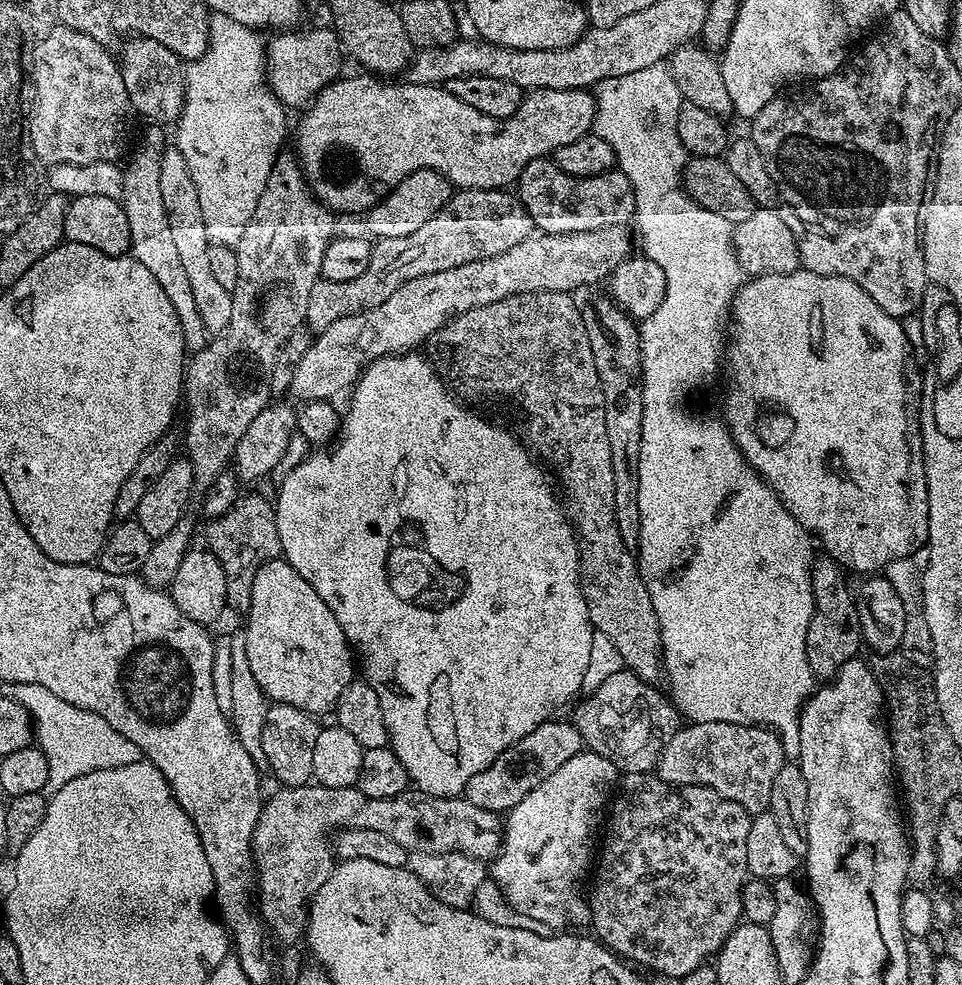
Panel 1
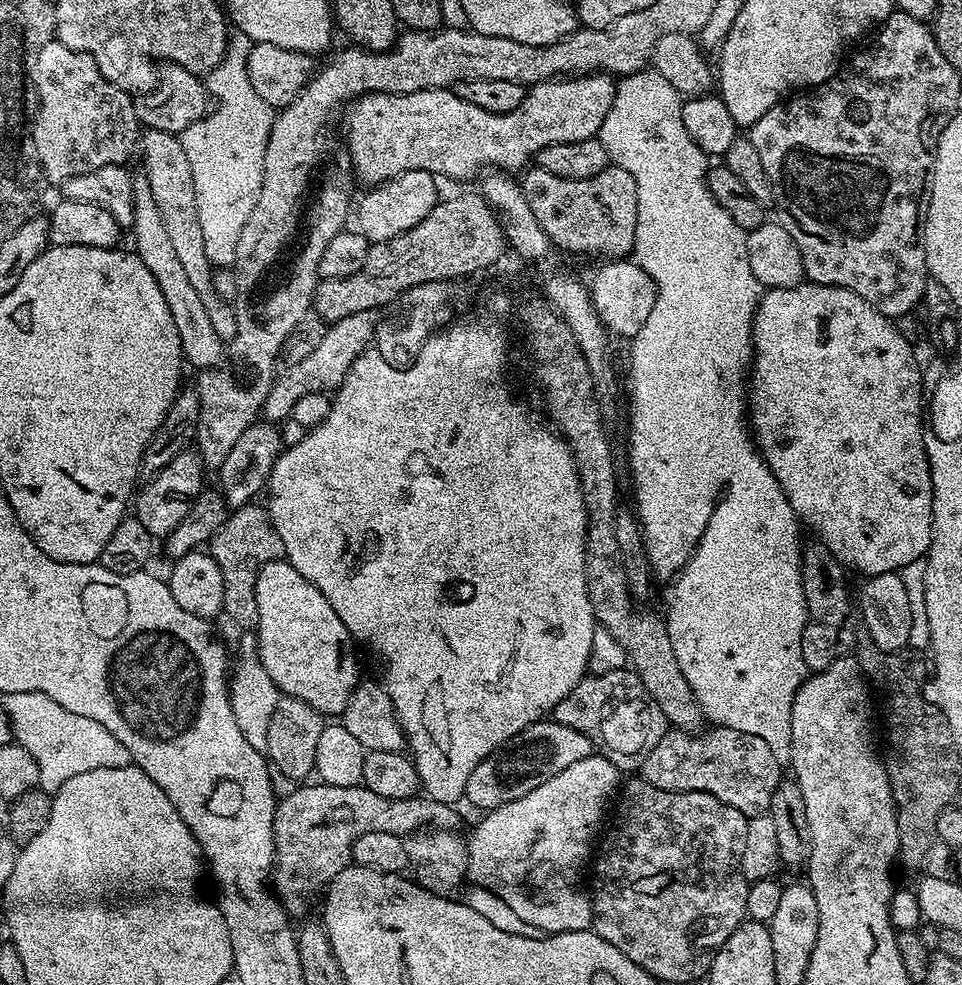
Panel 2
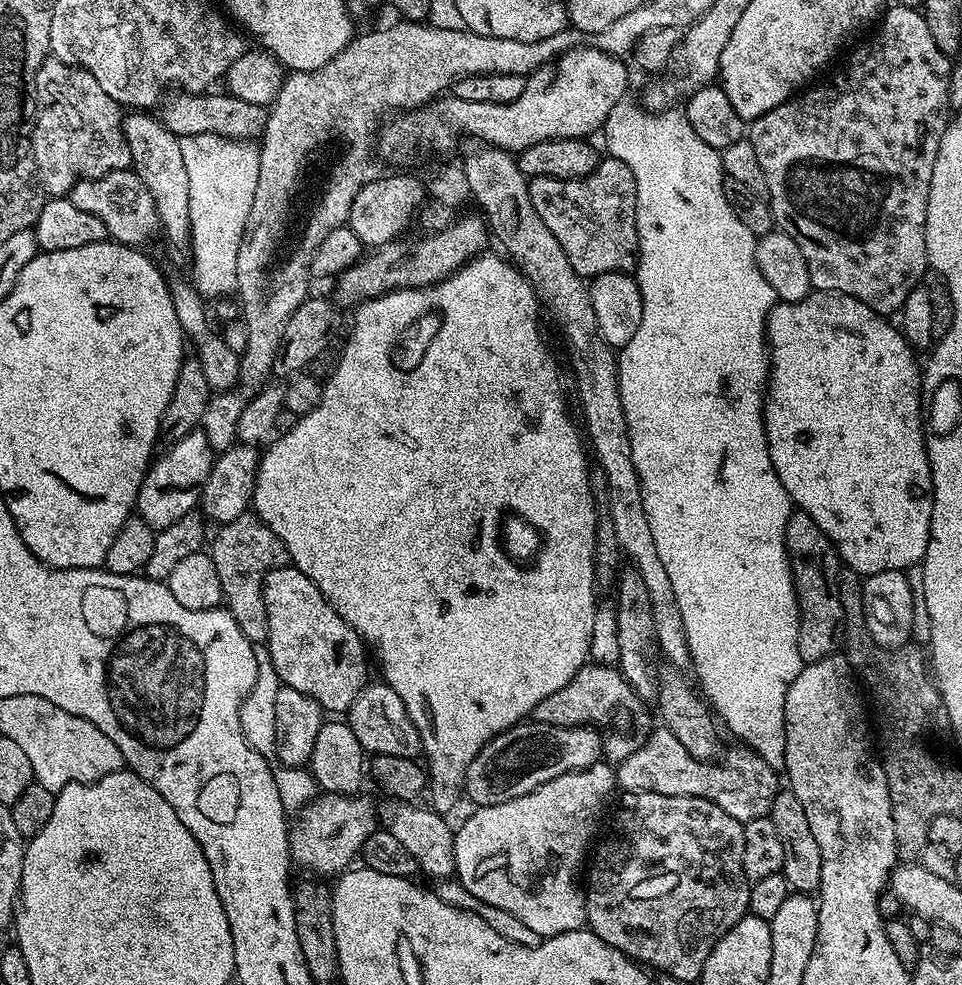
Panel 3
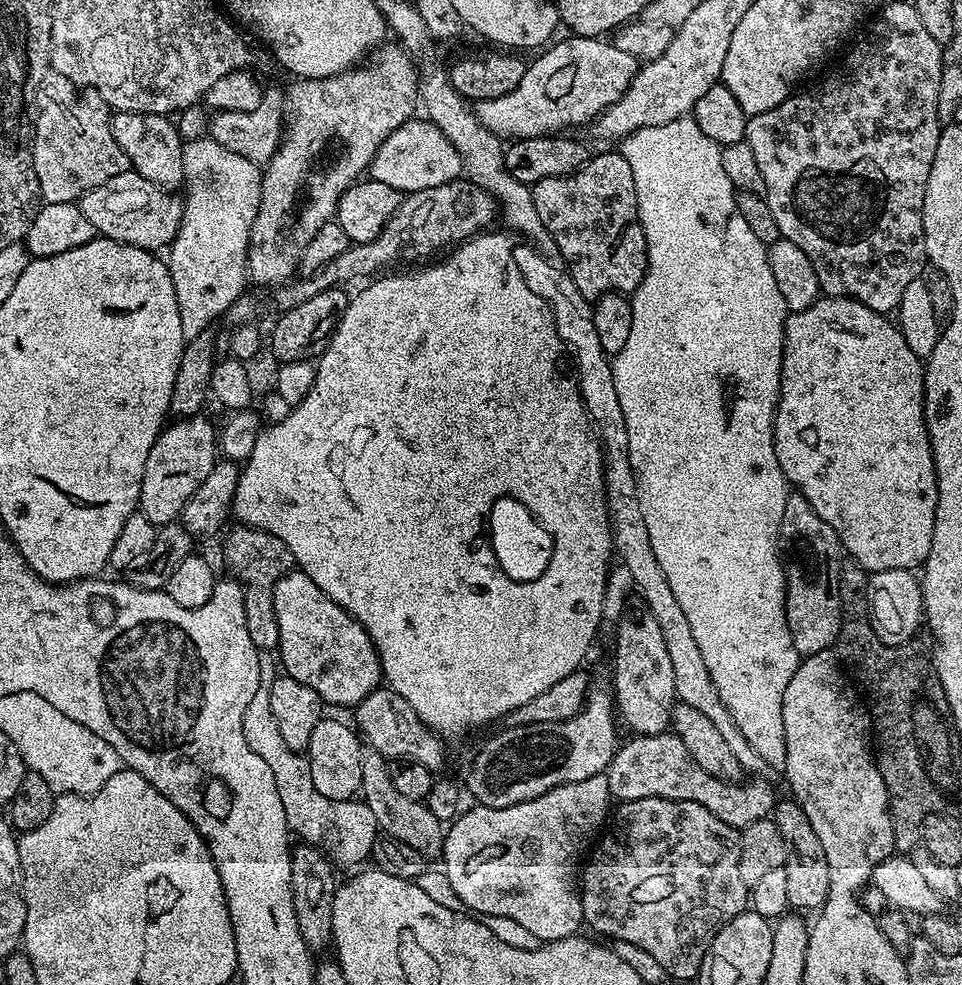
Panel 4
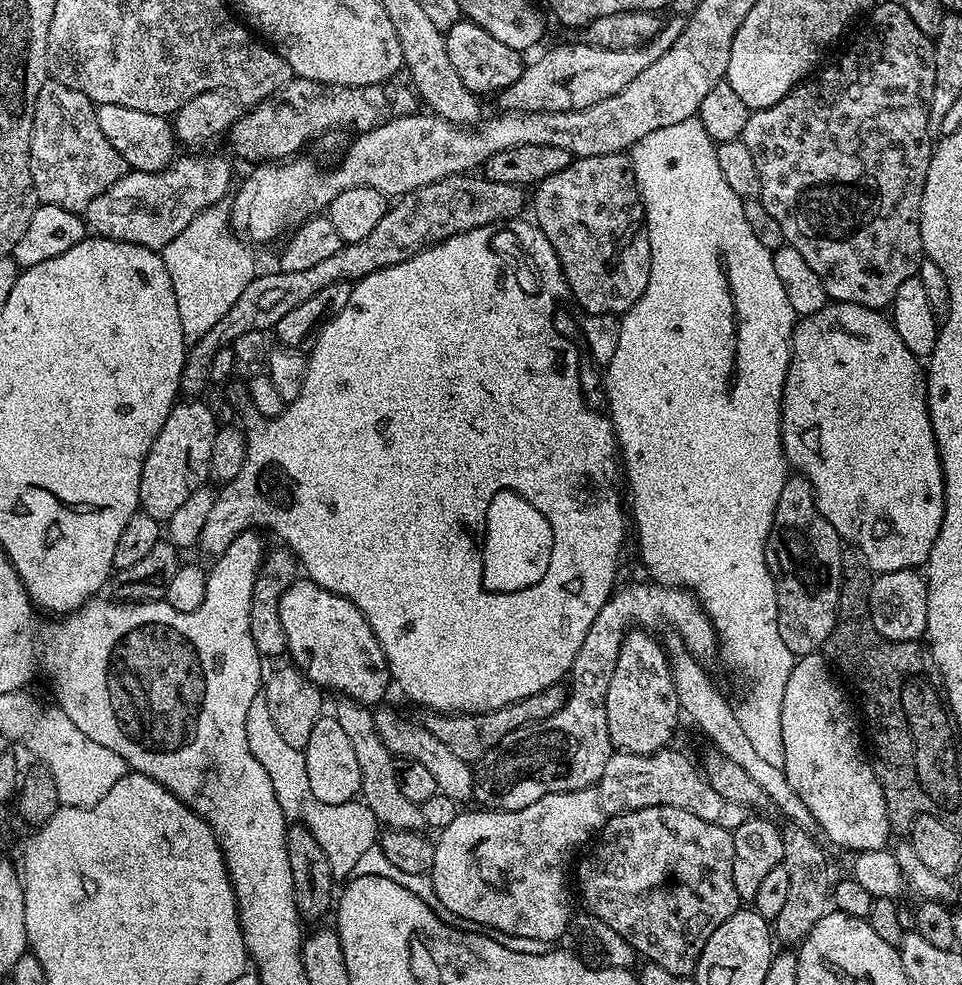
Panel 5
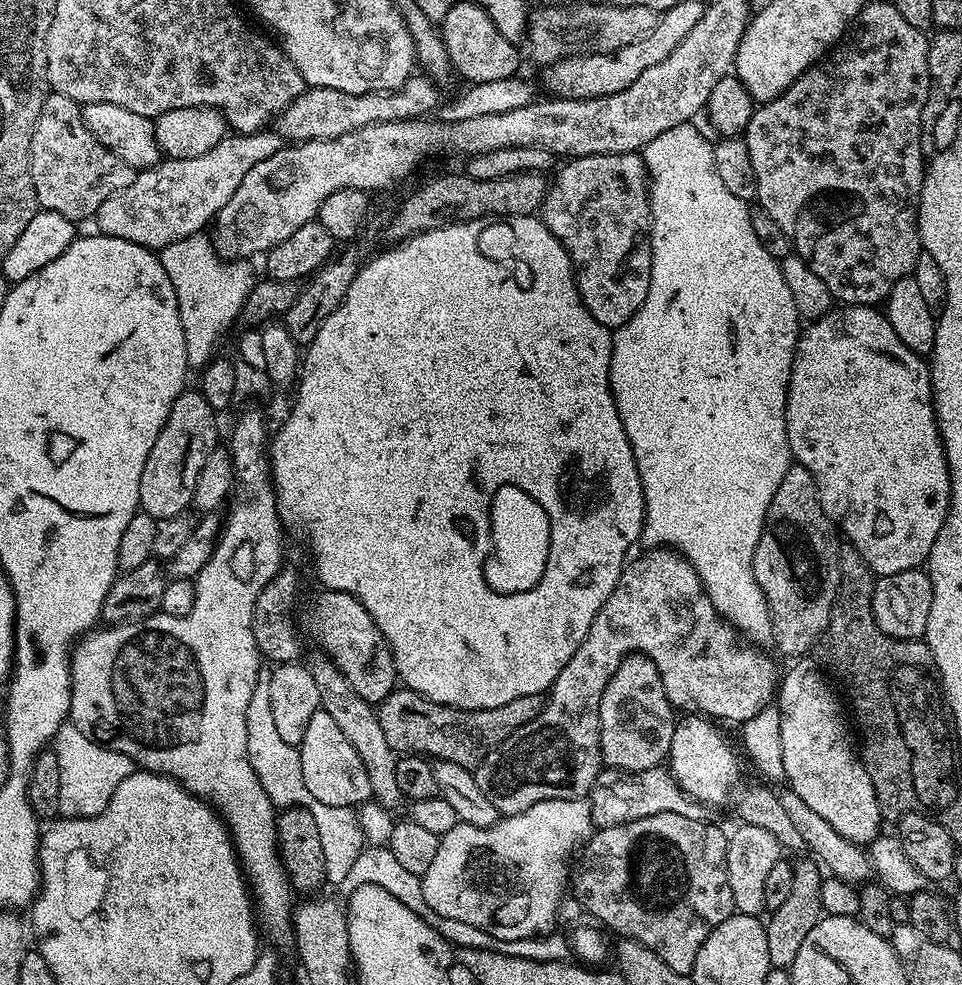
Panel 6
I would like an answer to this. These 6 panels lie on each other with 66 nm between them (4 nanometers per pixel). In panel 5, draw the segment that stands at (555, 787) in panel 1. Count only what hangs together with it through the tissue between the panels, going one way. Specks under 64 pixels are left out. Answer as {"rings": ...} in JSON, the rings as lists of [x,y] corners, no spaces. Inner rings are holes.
{"rings":[[[590,787],[573,792],[546,794],[546,798],[538,798],[538,802],[530,802],[530,806],[522,806],[522,810],[513,812],[476,811],[480,812],[457,811],[454,822],[439,829],[437,836],[440,837],[435,837],[436,853],[430,879],[440,899],[439,907],[445,913],[453,912],[457,921],[469,920],[472,923],[469,925],[483,926],[493,933],[505,932],[518,934],[522,938],[555,942],[574,920],[568,880],[570,884],[570,869],[577,859],[576,851],[584,843],[587,845],[606,823],[599,791]]]}

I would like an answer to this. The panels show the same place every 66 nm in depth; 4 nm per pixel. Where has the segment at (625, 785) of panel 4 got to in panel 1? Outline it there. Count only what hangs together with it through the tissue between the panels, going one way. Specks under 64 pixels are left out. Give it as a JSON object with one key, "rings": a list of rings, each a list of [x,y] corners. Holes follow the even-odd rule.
{"rings":[[[692,722],[682,726],[666,742],[654,772],[668,784],[701,784],[712,788],[722,798],[730,798],[730,802],[738,802],[738,806],[755,814],[769,811],[770,790],[785,763],[782,742],[770,728],[730,722]]]}

